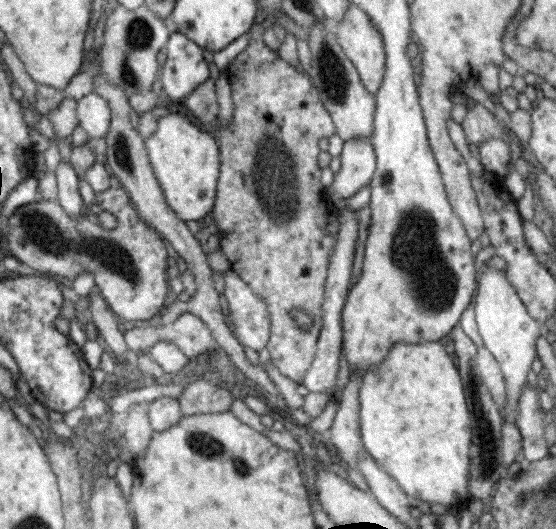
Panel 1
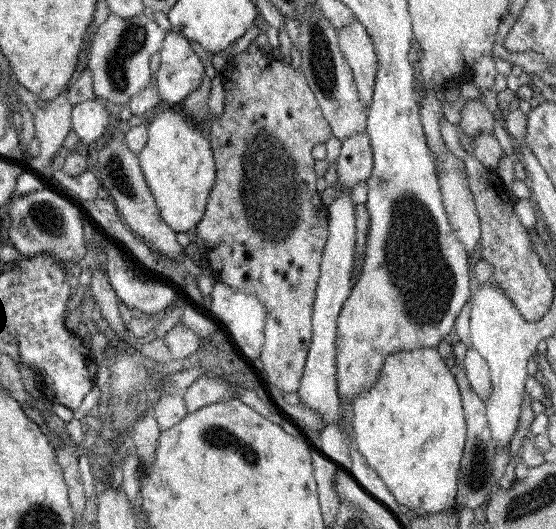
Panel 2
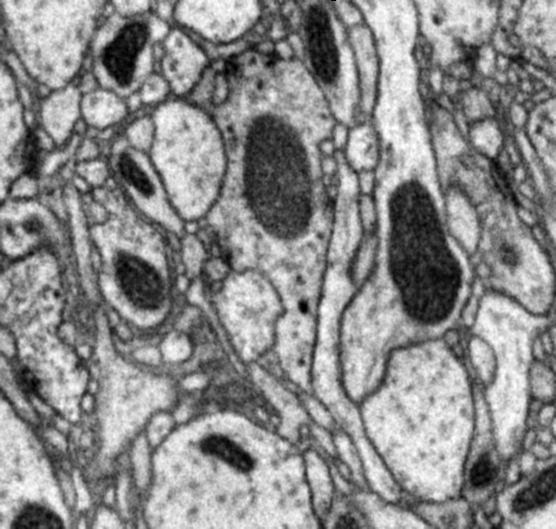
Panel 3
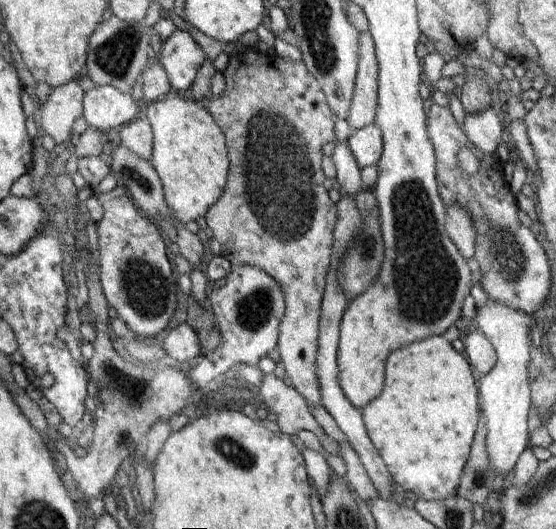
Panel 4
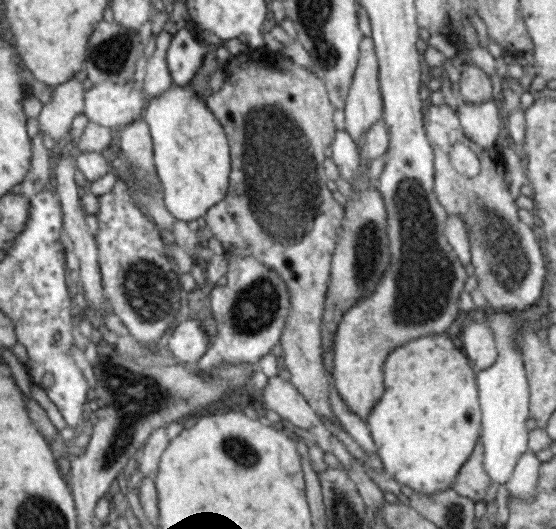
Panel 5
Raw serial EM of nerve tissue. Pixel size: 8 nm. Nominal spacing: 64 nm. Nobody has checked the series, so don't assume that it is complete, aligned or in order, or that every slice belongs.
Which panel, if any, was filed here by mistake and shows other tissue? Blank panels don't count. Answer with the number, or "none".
none

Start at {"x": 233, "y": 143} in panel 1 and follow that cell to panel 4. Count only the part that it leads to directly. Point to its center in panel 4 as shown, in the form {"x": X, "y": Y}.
{"x": 275, "y": 214}

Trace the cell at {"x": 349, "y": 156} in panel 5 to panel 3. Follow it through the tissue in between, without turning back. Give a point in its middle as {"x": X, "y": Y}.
{"x": 338, "y": 288}

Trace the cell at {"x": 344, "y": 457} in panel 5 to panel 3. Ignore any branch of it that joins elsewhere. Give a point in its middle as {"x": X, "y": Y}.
{"x": 293, "y": 415}

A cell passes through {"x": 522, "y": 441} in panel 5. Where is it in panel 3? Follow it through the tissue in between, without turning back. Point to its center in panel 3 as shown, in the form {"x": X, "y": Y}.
{"x": 509, "y": 330}

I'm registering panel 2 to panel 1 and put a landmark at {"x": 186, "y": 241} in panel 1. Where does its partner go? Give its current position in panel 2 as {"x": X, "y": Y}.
{"x": 175, "y": 254}

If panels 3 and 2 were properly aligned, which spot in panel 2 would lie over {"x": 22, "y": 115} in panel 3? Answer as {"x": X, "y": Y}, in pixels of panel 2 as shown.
{"x": 13, "y": 125}

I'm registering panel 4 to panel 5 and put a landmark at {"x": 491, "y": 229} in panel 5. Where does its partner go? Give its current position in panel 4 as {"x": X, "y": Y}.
{"x": 491, "y": 229}

